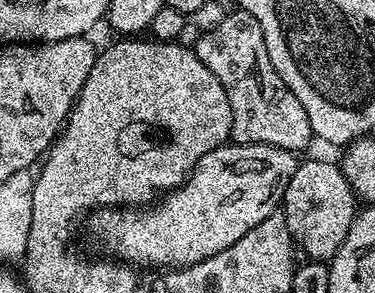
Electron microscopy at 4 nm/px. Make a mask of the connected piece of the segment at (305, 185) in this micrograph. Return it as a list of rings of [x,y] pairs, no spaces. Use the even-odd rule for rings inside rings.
[[[308,160],[297,163],[294,178],[284,191],[282,211],[286,218],[286,226],[290,226],[290,234],[295,247],[305,252],[312,262],[331,262],[338,254],[342,242],[346,242],[346,234],[352,221],[356,219],[358,201],[352,193],[352,187],[342,174],[339,163],[328,160]]]

